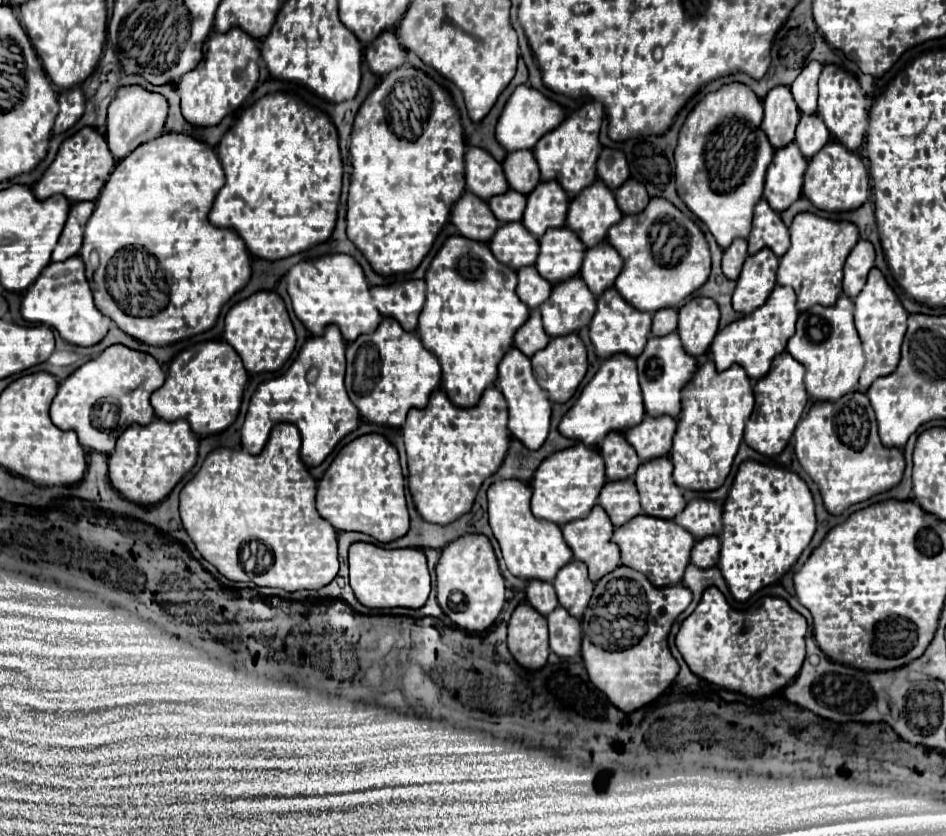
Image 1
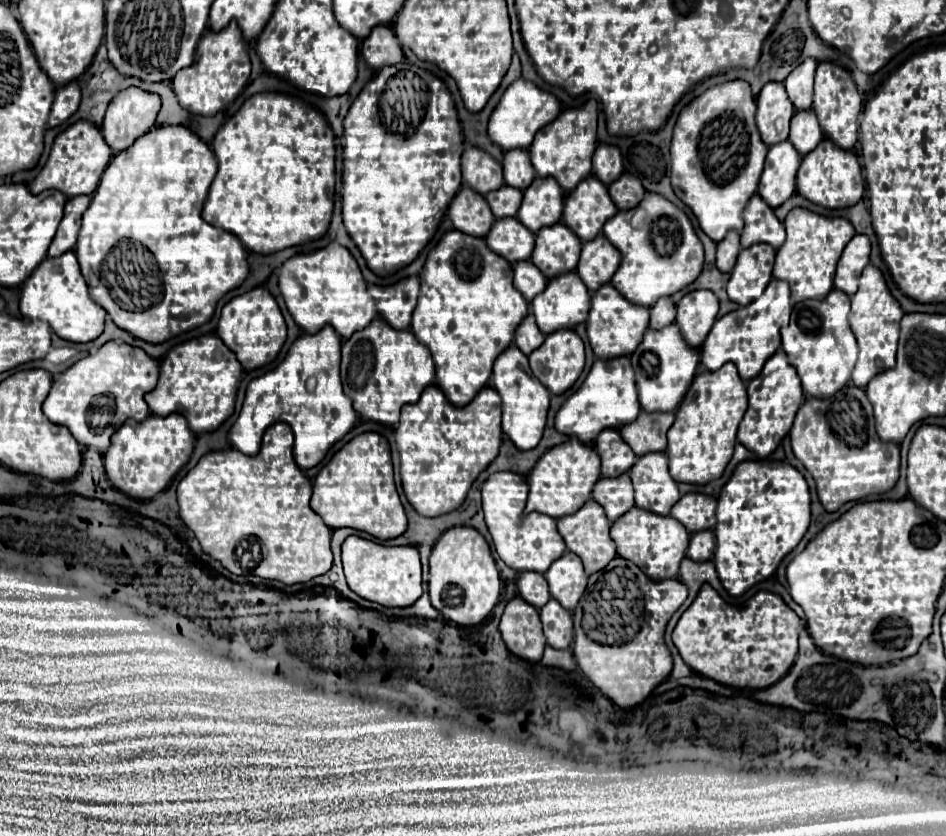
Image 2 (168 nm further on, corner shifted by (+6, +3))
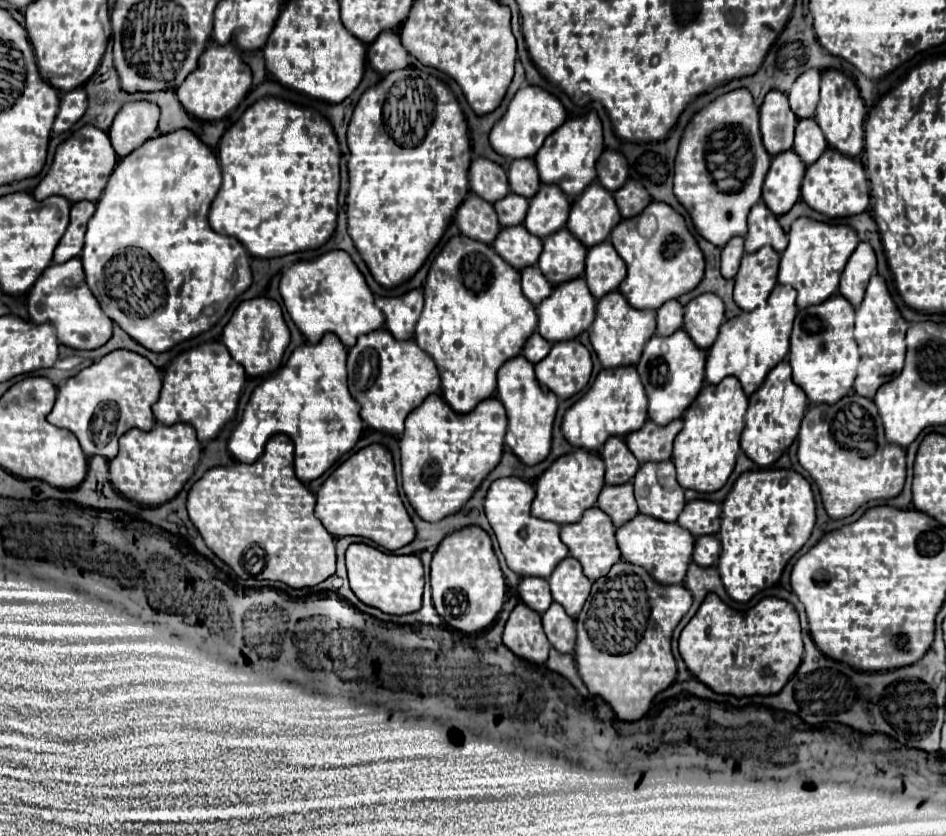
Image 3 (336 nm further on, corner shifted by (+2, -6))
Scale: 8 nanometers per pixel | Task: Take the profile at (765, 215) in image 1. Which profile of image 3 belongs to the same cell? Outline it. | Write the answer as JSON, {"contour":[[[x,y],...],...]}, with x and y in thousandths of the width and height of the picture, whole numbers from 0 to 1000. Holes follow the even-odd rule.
{"contour":[[[800,242],[792,254],[792,278],[788,282],[788,301],[800,301],[807,294],[817,294],[821,301],[832,297],[832,280],[807,242]]]}

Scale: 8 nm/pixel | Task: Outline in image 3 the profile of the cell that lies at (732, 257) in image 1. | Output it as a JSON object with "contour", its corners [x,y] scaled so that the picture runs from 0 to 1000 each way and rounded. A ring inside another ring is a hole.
{"contour":[[[777,282],[773,285],[766,297],[762,299],[762,328],[764,333],[777,333],[779,328],[779,321],[783,316],[783,309],[785,309],[785,285],[783,282]]]}

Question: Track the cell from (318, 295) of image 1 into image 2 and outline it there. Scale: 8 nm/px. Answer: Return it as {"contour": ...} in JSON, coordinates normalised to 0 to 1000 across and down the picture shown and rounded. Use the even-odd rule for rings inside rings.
{"contour":[[[358,291],[303,310],[295,324],[294,342],[312,386],[325,398],[352,389],[363,406],[369,406],[369,401],[386,394],[399,379],[396,358],[388,350],[388,339],[377,312]]]}

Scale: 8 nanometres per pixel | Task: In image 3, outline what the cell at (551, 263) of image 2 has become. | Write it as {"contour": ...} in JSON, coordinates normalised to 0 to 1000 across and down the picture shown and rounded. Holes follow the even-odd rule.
{"contour":[[[593,273],[574,287],[574,301],[568,316],[582,340],[593,340],[616,328],[618,304],[621,297],[599,273]]]}

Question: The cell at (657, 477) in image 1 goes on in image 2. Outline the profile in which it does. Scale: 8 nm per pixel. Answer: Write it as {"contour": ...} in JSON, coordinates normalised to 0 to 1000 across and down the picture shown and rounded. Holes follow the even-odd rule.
{"contour":[[[686,542],[675,547],[667,559],[667,575],[671,583],[671,604],[675,609],[707,616],[709,606],[720,597],[716,578],[705,563],[703,542]]]}

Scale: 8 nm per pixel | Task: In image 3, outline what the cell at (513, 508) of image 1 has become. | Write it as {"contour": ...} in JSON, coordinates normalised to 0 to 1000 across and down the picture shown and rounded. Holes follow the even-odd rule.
{"contour":[[[538,569],[538,572],[527,572],[519,579],[515,593],[513,593],[513,615],[515,622],[525,641],[527,656],[536,670],[536,677],[549,687],[549,689],[570,689],[570,691],[580,691],[587,677],[599,667],[601,658],[591,644],[591,629],[587,624],[570,622],[559,615],[561,600],[566,593],[563,579]]]}

